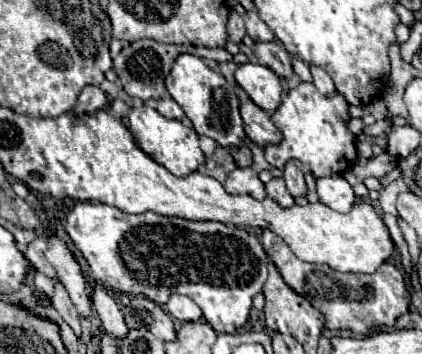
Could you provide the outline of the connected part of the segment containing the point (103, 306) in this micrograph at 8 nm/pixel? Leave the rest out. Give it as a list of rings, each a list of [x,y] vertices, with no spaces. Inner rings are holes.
[[[98,287],[90,289],[90,299],[98,311],[104,331],[114,337],[124,337],[128,333],[128,327],[124,323],[124,317],[116,299],[106,289],[98,289]]]

